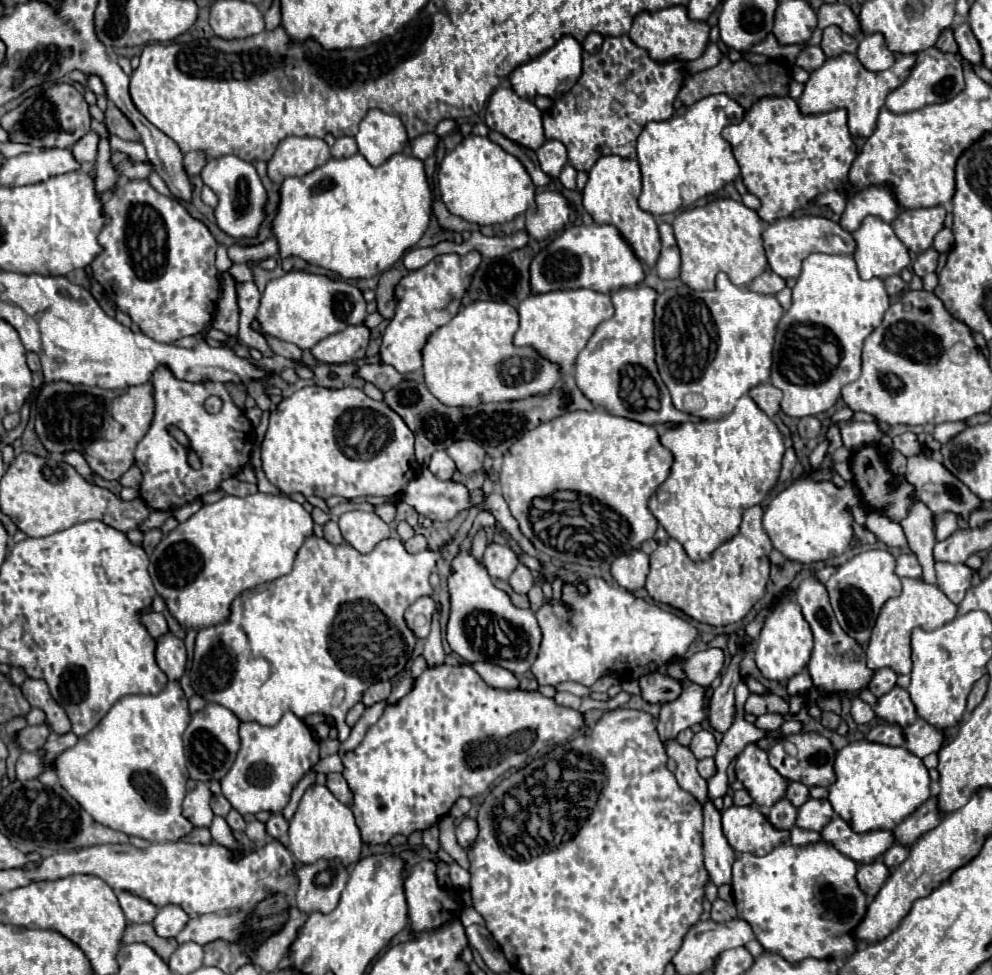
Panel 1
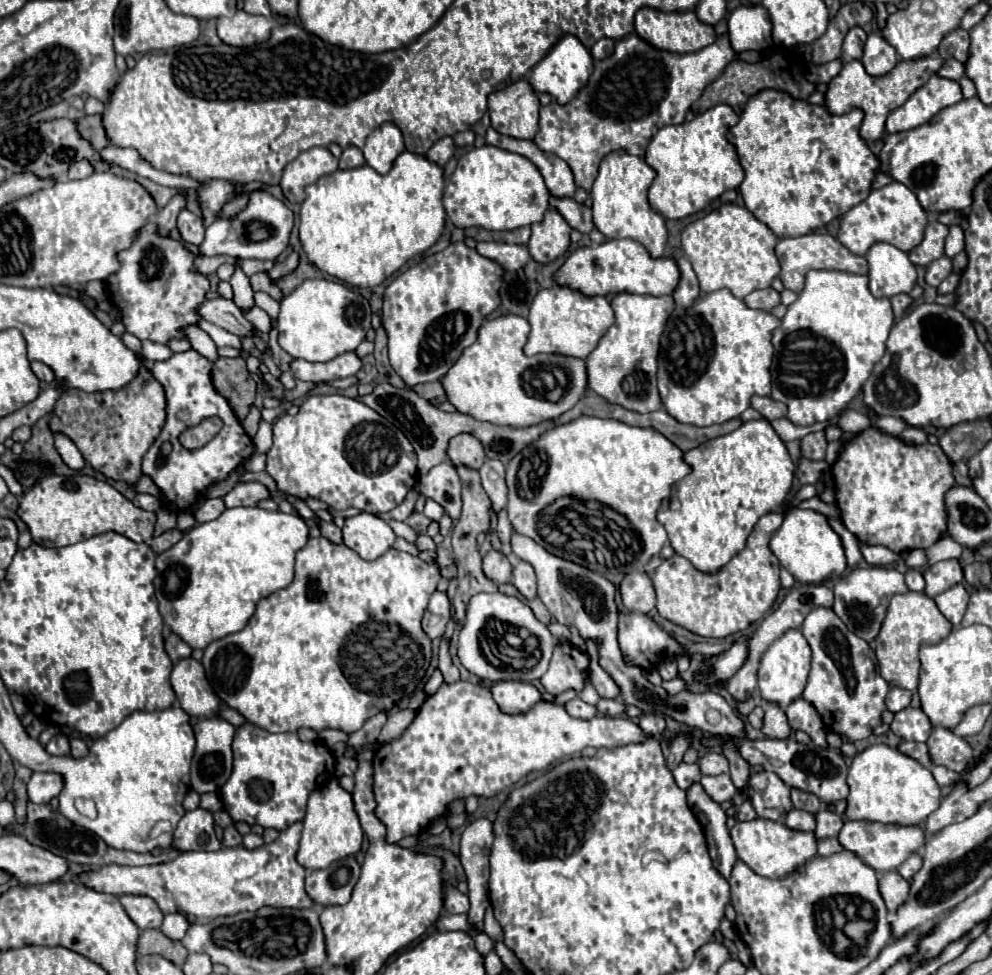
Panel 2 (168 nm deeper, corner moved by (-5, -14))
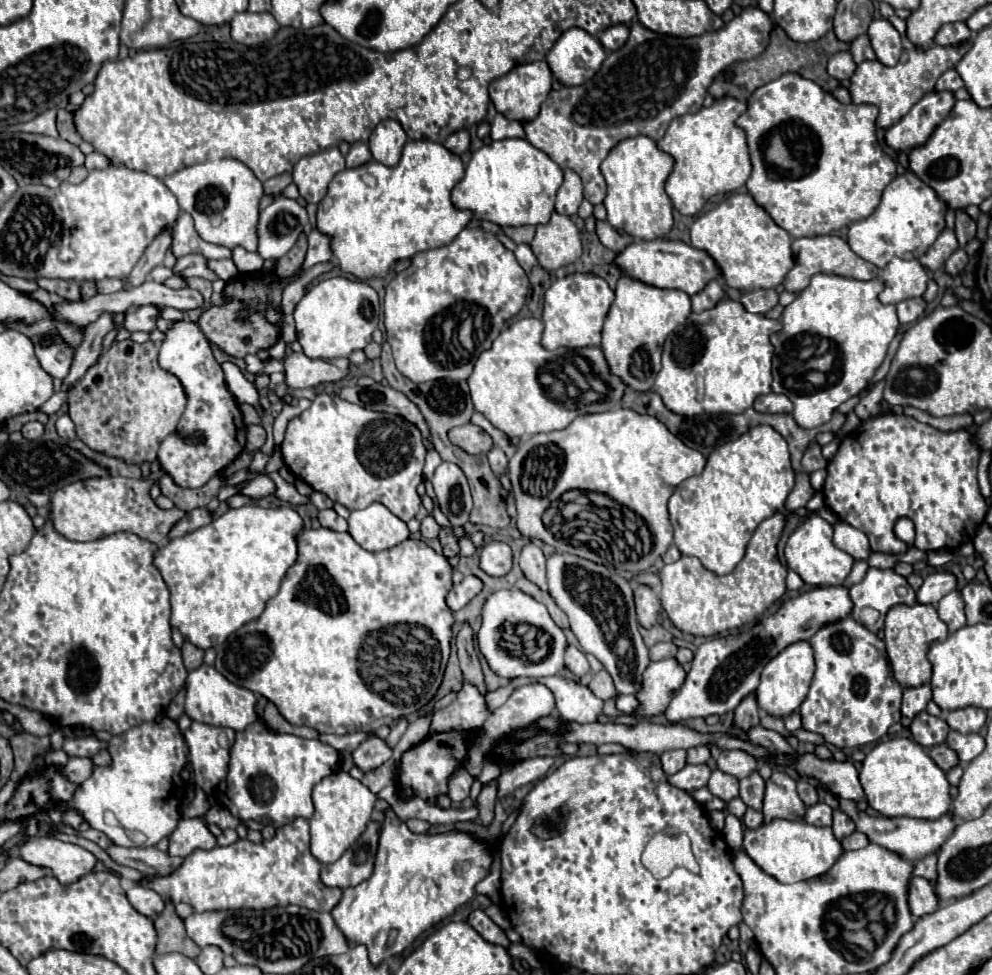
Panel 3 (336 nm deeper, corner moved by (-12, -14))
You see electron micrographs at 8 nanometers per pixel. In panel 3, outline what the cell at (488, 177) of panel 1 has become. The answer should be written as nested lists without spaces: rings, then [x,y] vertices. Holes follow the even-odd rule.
[[[504,139],[492,141],[490,145],[480,147],[472,153],[470,163],[466,165],[466,173],[460,183],[452,189],[452,205],[456,209],[472,211],[476,219],[492,221],[500,227],[520,227],[520,225],[542,225],[550,219],[554,211],[554,197],[558,187],[562,185],[562,169],[556,165],[544,151],[532,147],[526,139]]]

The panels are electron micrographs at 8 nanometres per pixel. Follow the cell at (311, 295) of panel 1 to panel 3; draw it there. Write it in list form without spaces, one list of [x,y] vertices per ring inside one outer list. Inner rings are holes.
[[[330,277],[312,285],[306,295],[300,299],[294,311],[298,343],[302,345],[306,357],[310,359],[336,359],[348,357],[356,349],[364,349],[372,341],[372,333],[380,321],[380,303],[378,293],[364,281],[350,281],[346,277]]]

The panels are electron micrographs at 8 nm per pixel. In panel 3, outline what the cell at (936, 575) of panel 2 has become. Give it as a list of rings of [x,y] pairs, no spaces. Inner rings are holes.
[[[936,571],[924,579],[924,585],[918,589],[916,597],[918,603],[936,605],[944,595],[948,595],[954,589],[956,589],[956,577],[948,571]]]

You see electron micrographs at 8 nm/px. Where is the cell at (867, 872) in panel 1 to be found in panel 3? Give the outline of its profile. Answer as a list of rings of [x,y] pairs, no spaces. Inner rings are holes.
[[[912,877],[910,887],[908,887],[908,903],[910,903],[910,913],[914,917],[934,913],[938,909],[938,897],[930,881],[922,877]]]

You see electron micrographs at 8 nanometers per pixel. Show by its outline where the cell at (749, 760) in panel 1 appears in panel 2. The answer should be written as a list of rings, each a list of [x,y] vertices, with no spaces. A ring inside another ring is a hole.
[[[759,771],[751,775],[747,795],[757,815],[763,819],[783,821],[785,815],[793,809],[789,787],[779,779],[779,775],[769,771]]]

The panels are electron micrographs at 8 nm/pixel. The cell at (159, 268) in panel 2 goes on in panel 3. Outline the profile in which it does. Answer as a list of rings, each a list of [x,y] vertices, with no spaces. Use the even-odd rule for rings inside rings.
[[[142,305],[134,313],[128,313],[124,319],[124,327],[134,333],[134,331],[144,331],[152,333],[156,329],[156,321],[160,317],[160,309],[156,305]]]

